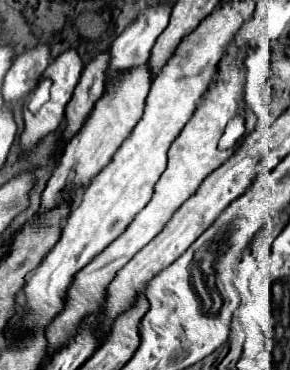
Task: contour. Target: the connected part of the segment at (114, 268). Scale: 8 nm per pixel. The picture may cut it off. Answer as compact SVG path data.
M235 34L231 46L227 48L227 54L219 62L217 78L213 80L211 88L203 94L193 118L185 124L183 132L173 140L173 144L169 148L167 170L161 174L159 182L155 184L151 202L147 204L147 208L143 208L143 212L139 212L139 216L135 216L135 220L129 224L127 232L123 232L123 236L119 236L119 240L115 240L115 244L111 244L111 248L107 248L107 252L101 252L99 256L95 256L95 260L91 260L91 264L87 264L87 268L83 268L83 272L79 272L75 276L75 284L71 284L71 292L67 294L65 312L61 312L51 322L51 328L47 328L47 338L49 338L47 354L55 352L59 346L63 346L75 334L77 324L87 314L91 314L91 310L95 310L99 306L99 302L105 296L105 288L115 278L119 268L123 268L145 244L149 244L149 240L153 240L161 232L161 228L167 224L167 220L173 216L173 212L201 186L201 182L213 170L217 170L227 160L229 152L219 152L217 142L223 136L223 130L229 124L229 120L233 120L241 110L239 102L241 102L241 86L243 86L243 60L247 56L245 46L251 46L253 42L255 42L255 36Z

